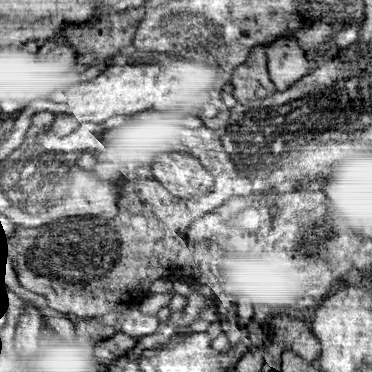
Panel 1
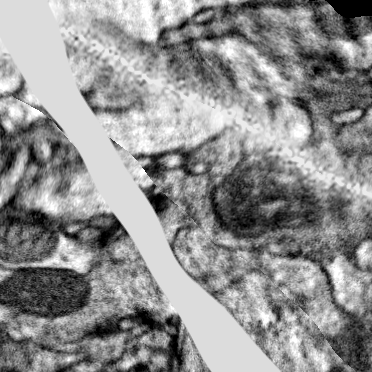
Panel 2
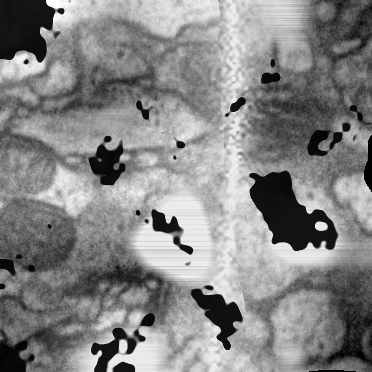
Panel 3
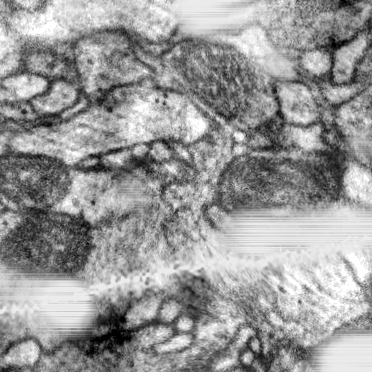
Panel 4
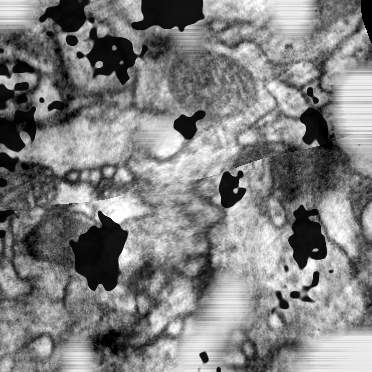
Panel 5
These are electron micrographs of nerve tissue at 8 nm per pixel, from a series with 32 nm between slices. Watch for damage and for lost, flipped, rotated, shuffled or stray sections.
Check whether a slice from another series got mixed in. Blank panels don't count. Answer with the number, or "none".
none

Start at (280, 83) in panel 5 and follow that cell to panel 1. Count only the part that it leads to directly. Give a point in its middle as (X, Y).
(287, 64)

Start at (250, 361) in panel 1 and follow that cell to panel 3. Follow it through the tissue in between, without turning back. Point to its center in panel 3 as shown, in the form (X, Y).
(171, 371)

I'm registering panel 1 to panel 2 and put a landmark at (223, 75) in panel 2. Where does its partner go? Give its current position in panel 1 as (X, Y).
(214, 28)

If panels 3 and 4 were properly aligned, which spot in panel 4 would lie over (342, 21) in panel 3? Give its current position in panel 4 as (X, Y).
(337, 69)

